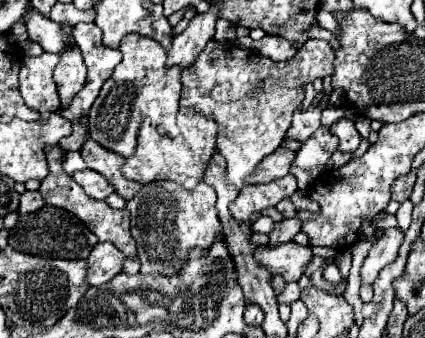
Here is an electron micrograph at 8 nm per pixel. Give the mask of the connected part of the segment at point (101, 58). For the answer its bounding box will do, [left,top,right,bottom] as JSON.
[62,22,122,120]

